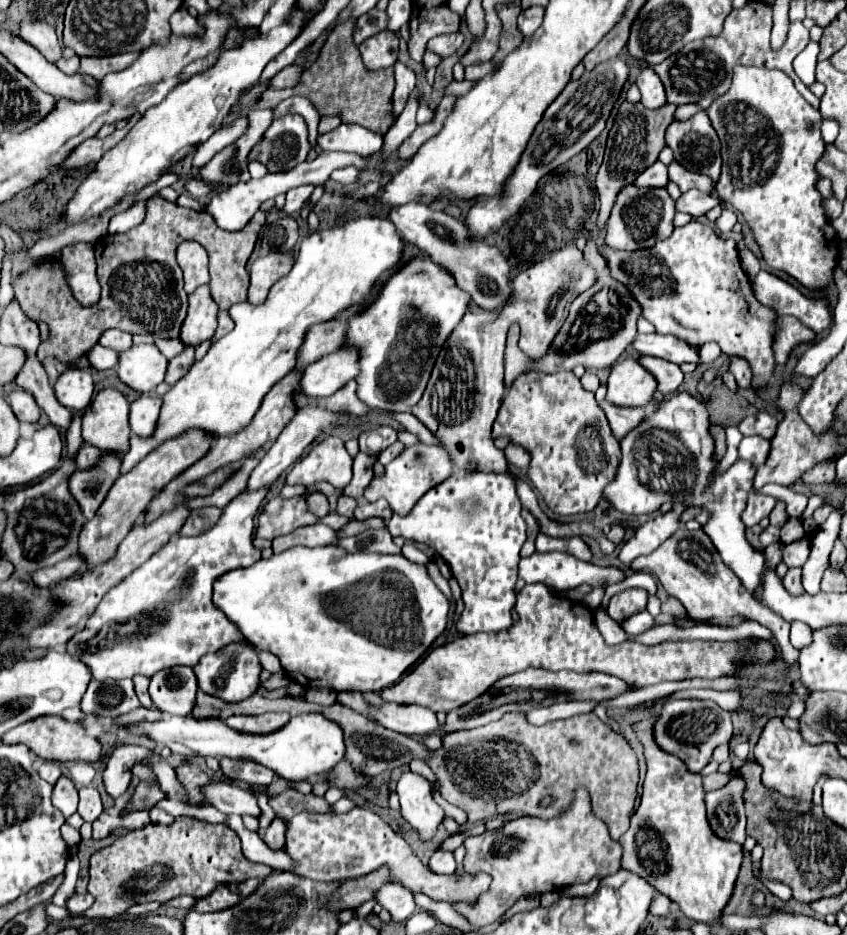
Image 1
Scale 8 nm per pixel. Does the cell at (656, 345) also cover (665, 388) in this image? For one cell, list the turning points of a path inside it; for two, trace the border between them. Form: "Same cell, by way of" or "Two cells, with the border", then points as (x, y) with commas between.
Two cells, with the border (637, 356), (650, 356), (662, 358), (667, 362), (679, 365)

